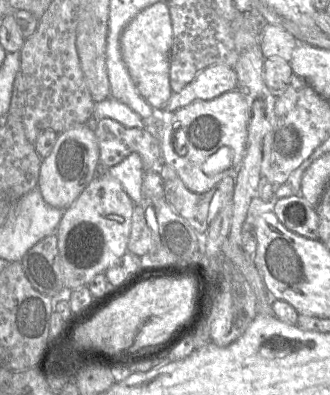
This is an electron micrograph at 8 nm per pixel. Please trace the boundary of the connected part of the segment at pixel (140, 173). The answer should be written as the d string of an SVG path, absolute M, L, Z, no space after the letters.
M138 153L130 154L124 161L115 165L113 167L109 167L103 174L98 175L107 175L117 179L123 186L124 190L131 198L135 205L139 204L140 206L144 206L144 194L143 194L143 176L144 176L144 165L142 159Z

